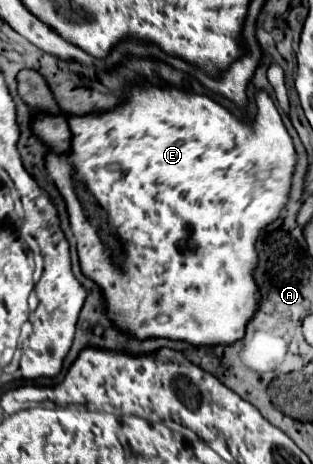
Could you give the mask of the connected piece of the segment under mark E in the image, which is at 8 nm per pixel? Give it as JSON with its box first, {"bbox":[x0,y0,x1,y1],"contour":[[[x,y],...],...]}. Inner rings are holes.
{"bbox":[45,81,297,347],"contour":[[[145,81],[141,85],[129,85],[129,87],[125,87],[125,91],[127,91],[129,101],[115,107],[115,109],[109,109],[105,113],[85,113],[85,115],[79,115],[79,117],[69,115],[67,123],[69,123],[69,129],[71,129],[71,135],[73,135],[69,153],[59,155],[59,153],[53,153],[53,151],[45,151],[47,175],[51,177],[51,181],[55,183],[57,191],[59,191],[59,195],[65,201],[71,231],[77,239],[81,271],[87,279],[95,281],[97,287],[101,289],[101,293],[107,301],[107,307],[105,307],[107,317],[115,323],[117,331],[121,331],[123,335],[127,335],[131,339],[137,339],[137,341],[171,339],[171,341],[185,341],[193,347],[231,345],[235,341],[241,341],[245,337],[247,323],[255,317],[255,313],[257,313],[257,309],[263,301],[261,299],[263,295],[261,295],[261,291],[259,291],[259,287],[253,279],[253,271],[257,269],[255,241],[267,225],[271,225],[279,219],[281,209],[285,209],[285,205],[289,201],[291,181],[293,181],[295,167],[297,167],[297,151],[295,151],[293,139],[287,133],[287,129],[281,121],[281,115],[279,115],[277,107],[275,107],[275,103],[273,103],[273,99],[269,97],[267,91],[255,93],[257,115],[255,115],[253,123],[245,123],[245,121],[237,119],[235,115],[229,113],[229,109],[215,103],[207,95],[185,93],[185,91],[173,89],[173,87],[157,87],[157,85],[151,85],[149,81]],[[109,163],[117,163],[119,169],[117,171],[107,171],[105,165],[109,165]],[[105,207],[109,207],[109,211],[111,209],[115,211],[115,223],[111,223],[113,219],[111,219],[111,215],[107,215]]]}

